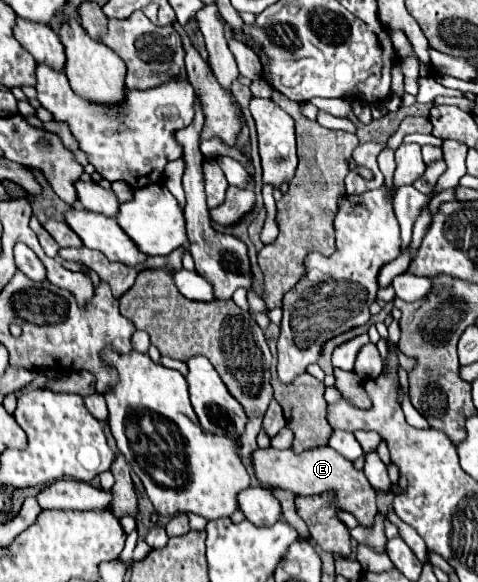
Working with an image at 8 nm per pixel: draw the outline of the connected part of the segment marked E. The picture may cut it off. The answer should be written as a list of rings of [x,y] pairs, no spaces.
[[[323,446],[323,448],[311,448],[309,452],[293,452],[291,448],[287,450],[275,450],[275,448],[257,448],[251,456],[251,468],[263,488],[281,488],[289,490],[295,496],[309,496],[309,494],[321,494],[333,490],[337,494],[337,502],[341,508],[351,512],[361,526],[371,526],[373,518],[377,514],[375,506],[375,490],[369,484],[367,476],[359,470],[353,468],[353,464],[337,454],[333,448]]]

